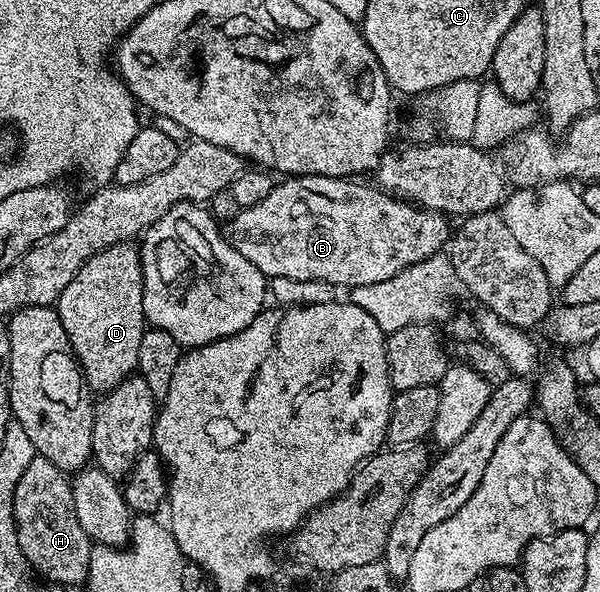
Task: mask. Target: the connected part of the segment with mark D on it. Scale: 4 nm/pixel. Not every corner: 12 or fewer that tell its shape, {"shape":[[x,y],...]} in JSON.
{"shape":[[140,249],[91,256],[55,309],[90,391],[136,371]]}

